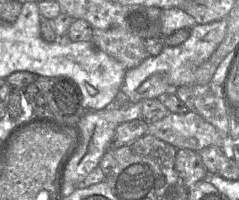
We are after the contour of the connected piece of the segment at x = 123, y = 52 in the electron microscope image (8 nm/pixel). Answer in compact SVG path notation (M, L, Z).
M124 28L93 29L92 43L96 48L121 63L126 70L137 67L148 57L145 39Z

